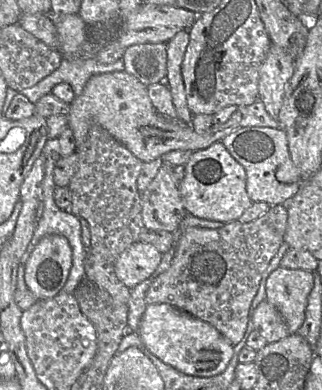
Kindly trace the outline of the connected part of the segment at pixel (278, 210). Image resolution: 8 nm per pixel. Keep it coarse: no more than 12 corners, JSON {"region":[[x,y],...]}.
{"region":[[286,205],[189,227],[145,301],[170,304],[235,346]]}

